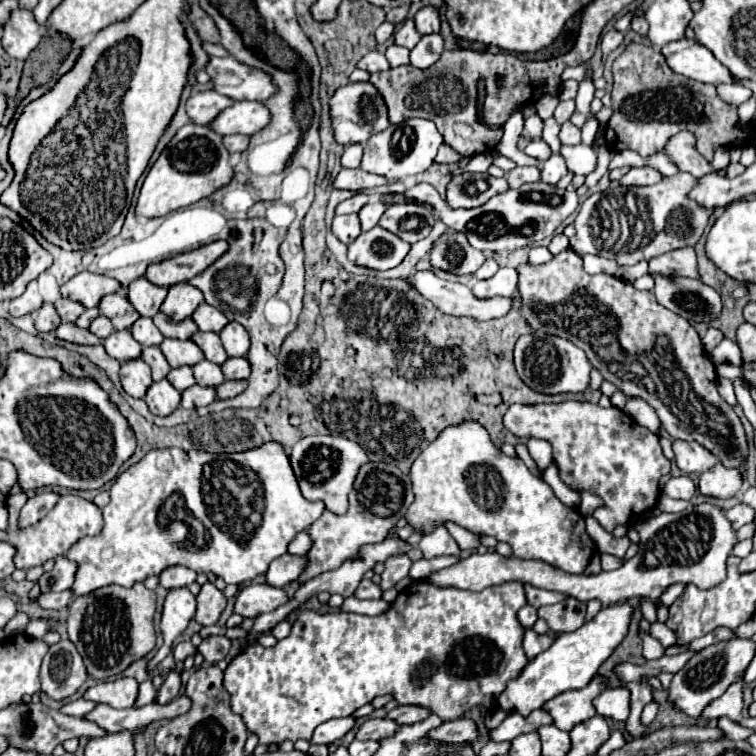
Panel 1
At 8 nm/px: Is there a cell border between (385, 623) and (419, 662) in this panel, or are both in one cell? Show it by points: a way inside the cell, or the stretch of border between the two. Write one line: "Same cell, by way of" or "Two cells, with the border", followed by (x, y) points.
Same cell, by way of (397, 655)

